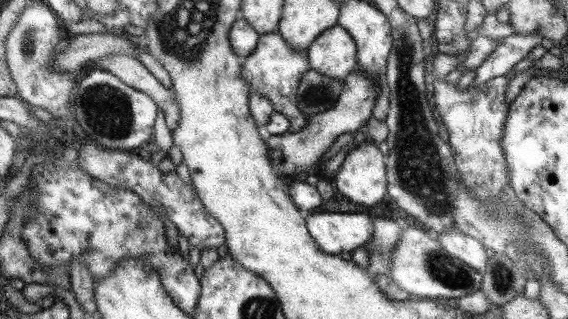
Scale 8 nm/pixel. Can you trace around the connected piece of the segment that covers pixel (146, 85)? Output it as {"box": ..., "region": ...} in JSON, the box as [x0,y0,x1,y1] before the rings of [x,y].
{"box":[92,53,180,131],"region":[[[108,53],[92,64],[95,64],[98,70],[116,76],[126,86],[149,96],[156,103],[158,110],[162,111],[166,128],[170,131],[176,129],[180,123],[180,110],[174,92],[171,88],[163,87],[138,60],[127,58],[122,53]]]}

